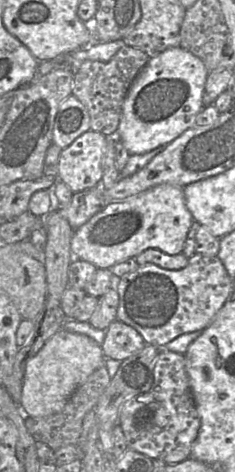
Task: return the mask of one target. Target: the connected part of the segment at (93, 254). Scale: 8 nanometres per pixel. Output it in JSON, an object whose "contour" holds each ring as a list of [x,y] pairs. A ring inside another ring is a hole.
{"contour":[[[160,184],[124,200],[109,202],[104,209],[74,230],[71,239],[71,252],[75,259],[84,260],[97,268],[106,269],[110,269],[113,265],[127,258],[135,258],[150,248],[158,249],[169,255],[182,254],[193,223],[193,216],[186,207],[183,187]]]}

